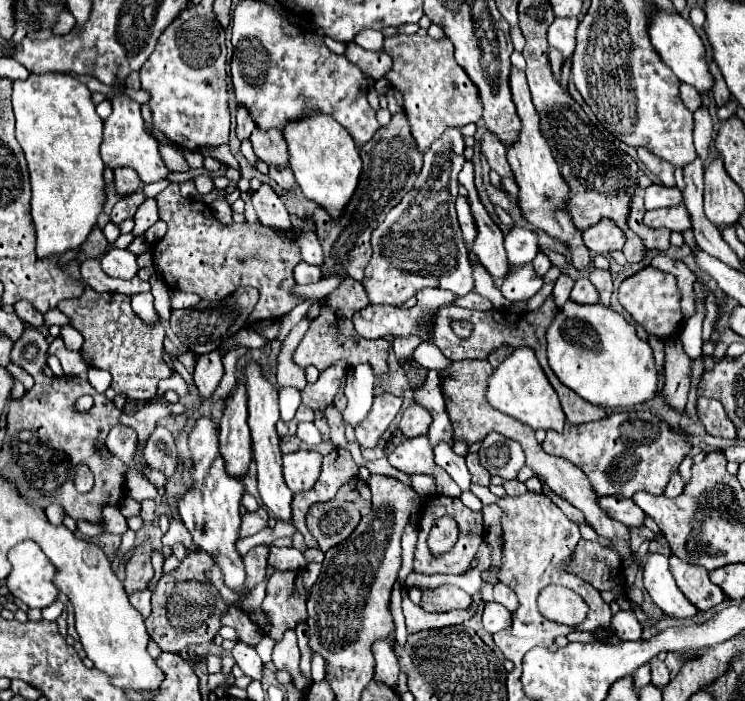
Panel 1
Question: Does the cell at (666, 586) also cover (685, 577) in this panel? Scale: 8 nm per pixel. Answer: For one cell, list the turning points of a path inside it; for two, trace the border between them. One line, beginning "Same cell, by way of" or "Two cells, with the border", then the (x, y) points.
Two cells, with the border (669, 557), (669, 568), (676, 580), (676, 585), (699, 611)

